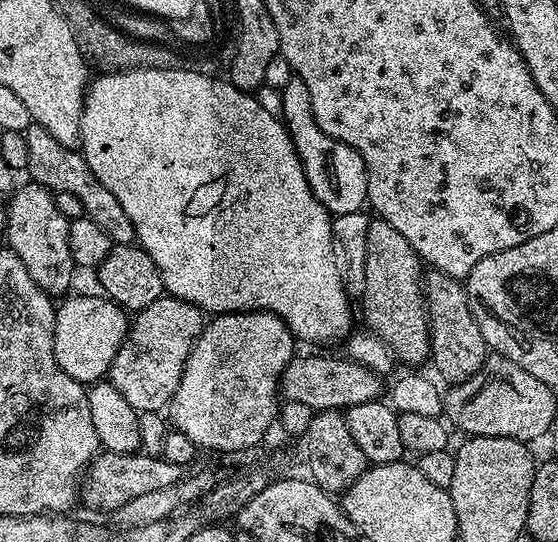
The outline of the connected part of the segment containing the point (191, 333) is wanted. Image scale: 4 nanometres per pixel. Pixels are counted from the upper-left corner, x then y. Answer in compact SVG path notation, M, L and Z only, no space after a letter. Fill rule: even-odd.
M163 294L162 298L152 301L152 305L133 316L126 339L110 366L108 382L134 411L141 413L169 408L170 398L176 393L176 385L180 385L184 365L203 326L202 308L174 295Z

